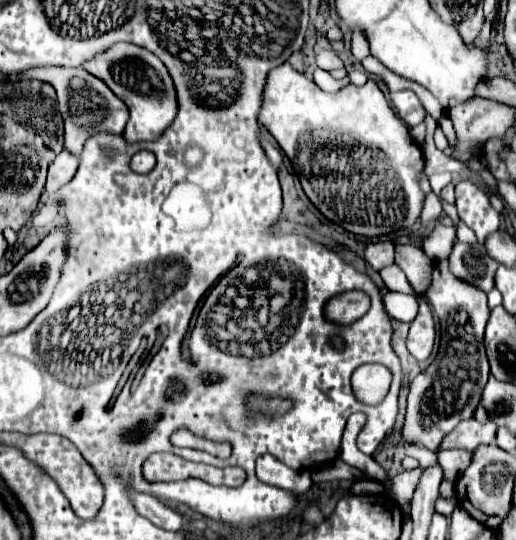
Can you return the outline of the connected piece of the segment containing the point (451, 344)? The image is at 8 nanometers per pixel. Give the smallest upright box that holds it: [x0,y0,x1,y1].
[402,260,490,452]

